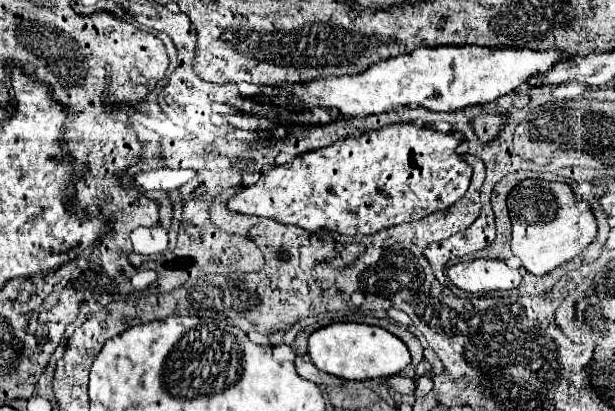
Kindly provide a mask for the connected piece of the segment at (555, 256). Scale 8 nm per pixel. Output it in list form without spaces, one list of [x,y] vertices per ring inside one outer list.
[[[523,180],[509,192],[507,210],[513,224],[511,250],[521,258],[523,268],[535,276],[545,276],[563,262],[573,260],[597,236],[591,206],[569,184]]]

